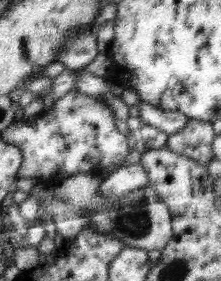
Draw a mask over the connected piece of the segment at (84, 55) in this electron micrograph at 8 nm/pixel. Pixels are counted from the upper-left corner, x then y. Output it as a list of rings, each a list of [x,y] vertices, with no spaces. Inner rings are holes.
[[[91,29],[78,31],[77,35],[61,48],[57,61],[70,70],[83,70],[98,56],[96,37],[95,31]]]

